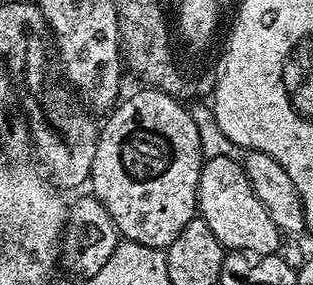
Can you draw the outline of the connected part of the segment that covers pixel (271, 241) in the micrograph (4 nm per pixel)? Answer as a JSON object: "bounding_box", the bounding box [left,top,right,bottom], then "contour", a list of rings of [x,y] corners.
{"bounding_box":[197,156,283,254],"contour":[[[215,156],[206,158],[201,163],[201,175],[197,185],[197,209],[199,217],[207,220],[211,232],[215,232],[215,240],[224,246],[226,251],[242,250],[248,254],[275,254],[282,249],[283,235],[281,229],[271,220],[267,208],[263,208],[263,200],[255,196],[255,188],[251,188],[251,180],[247,180],[247,172],[240,161],[233,156]]]}

